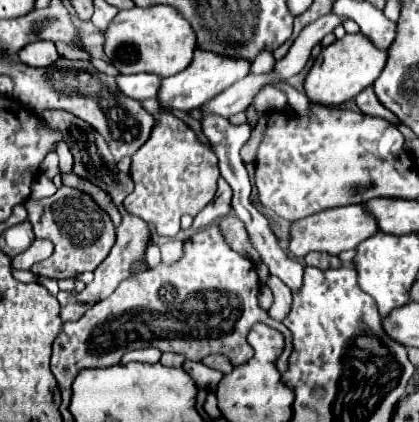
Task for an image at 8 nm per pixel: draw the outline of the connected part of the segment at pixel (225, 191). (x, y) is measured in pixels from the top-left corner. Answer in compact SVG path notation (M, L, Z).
M219 178L219 188L217 188L217 194L215 198L195 216L193 220L193 228L195 230L201 230L203 226L209 226L211 222L215 222L217 218L223 218L231 212L231 198L233 198L233 190L231 186Z

